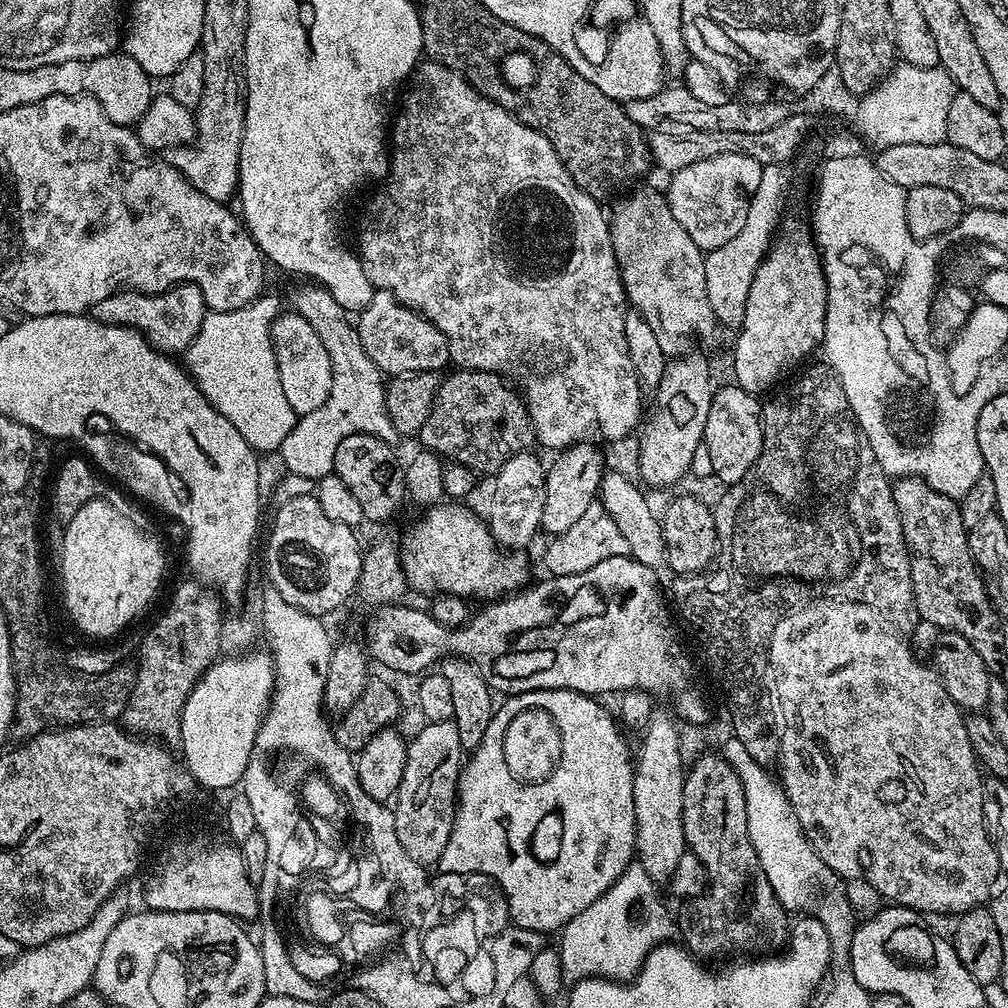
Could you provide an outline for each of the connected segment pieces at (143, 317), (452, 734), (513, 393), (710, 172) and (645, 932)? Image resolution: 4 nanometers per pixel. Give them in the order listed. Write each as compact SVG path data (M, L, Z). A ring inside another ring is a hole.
M177 284L165 292L115 292L110 298L102 298L102 302L93 306L90 315L103 324L136 329L159 352L182 354L190 342L194 342L205 311L204 295L197 284Z
M451 720L428 723L417 737L407 741L406 770L394 797L393 822L398 842L410 859L432 866L444 860L446 842L450 842L452 819L456 816L456 798L462 771L462 749L458 726Z
M452 370L447 375L436 391L430 418L426 418L418 433L425 449L471 472L495 474L510 458L533 447L528 407L523 396L504 377L493 372L467 370Z
M718 154L671 173L669 180L672 181L666 187L668 205L674 218L678 218L678 226L694 238L694 246L710 253L718 246L726 246L726 242L742 230L754 190L765 183L764 172L765 165L754 162L754 158L746 158L742 154Z
M630 863L604 894L594 902L590 902L590 906L586 906L586 910L582 910L582 914L570 918L570 922L564 925L558 936L560 939L558 951L563 979L568 982L585 978L611 978L621 982L631 981L644 964L649 952L657 944L671 941L675 937L672 935L676 932L677 921L675 919L672 921L668 917L667 910L656 901L656 888L658 888L657 881L652 880L650 874L646 874L646 870L640 863ZM632 904L644 904L640 908L641 916L631 916Z

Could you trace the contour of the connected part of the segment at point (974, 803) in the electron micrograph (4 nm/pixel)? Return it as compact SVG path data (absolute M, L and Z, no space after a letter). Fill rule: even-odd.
M837 600L835 604L825 603L805 608L780 624L773 640L773 651L767 656L767 665L777 677L777 685L784 693L789 715L789 728L782 730L778 779L798 818L804 837L812 843L818 858L822 858L822 862L826 862L829 870L837 876L845 881L865 880L878 895L888 899L885 901L901 908L912 908L918 913L936 911L959 914L981 907L993 895L997 887L996 879L1002 876L998 854L994 854L994 846L986 834L982 818L982 769L976 762L970 738L966 738L965 713L953 702L950 694L946 694L946 686L942 686L935 667L927 663L924 665L903 638L874 609L853 601ZM797 628L800 639L794 637Z

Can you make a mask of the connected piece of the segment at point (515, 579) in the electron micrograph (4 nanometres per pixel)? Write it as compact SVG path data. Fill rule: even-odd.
M441 502L429 507L421 520L416 520L399 545L400 561L407 587L416 592L462 596L473 601L491 602L529 583L528 560L520 550L502 550L488 525L464 502Z

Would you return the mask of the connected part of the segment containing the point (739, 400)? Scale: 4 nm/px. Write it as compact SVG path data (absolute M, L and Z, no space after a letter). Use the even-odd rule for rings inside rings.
M729 382L725 388L717 387L712 394L710 415L706 417L702 452L703 455L708 455L708 464L712 467L713 474L721 480L721 485L737 484L748 475L750 466L756 464L763 441L761 401L753 393L742 390L735 382Z

